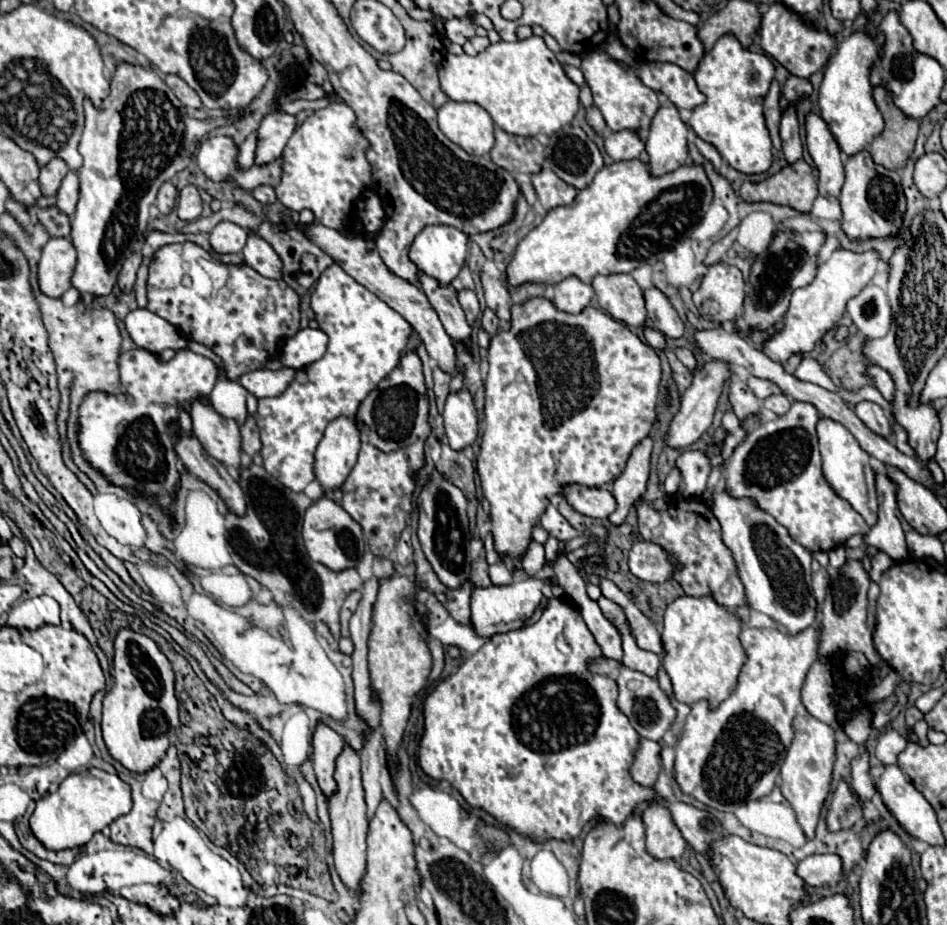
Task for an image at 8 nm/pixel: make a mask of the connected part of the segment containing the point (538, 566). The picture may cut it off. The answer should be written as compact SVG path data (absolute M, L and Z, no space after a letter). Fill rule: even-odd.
M532 542L526 554L522 556L522 568L530 576L538 576L546 570L546 558L544 558L544 546L538 542Z

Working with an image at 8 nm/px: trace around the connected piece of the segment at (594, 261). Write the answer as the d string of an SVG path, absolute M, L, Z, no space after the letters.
M640 160L630 162L614 162L604 166L594 182L580 190L576 200L570 206L554 208L546 214L540 226L524 236L524 240L516 246L512 262L506 266L506 284L510 288L518 288L520 284L558 284L568 276L576 276L584 284L592 284L598 274L610 276L616 272L632 272L640 264L658 256L660 252L672 248L684 238L690 238L692 230L700 224L702 216L712 204L712 186L702 170L702 166L682 166L664 176L650 176L650 170Z

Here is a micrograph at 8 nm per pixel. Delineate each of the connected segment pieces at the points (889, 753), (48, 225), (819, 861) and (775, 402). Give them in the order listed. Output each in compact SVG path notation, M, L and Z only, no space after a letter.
M890 728L888 732L884 732L880 738L878 738L878 744L876 744L876 758L882 762L882 764L898 764L898 754L906 748L906 738L904 734L900 734L898 730Z
M46 208L38 210L38 222L46 228L50 236L70 236L70 220L66 214L62 214L58 208Z
M814 854L796 864L796 874L806 882L806 886L834 888L842 878L842 862L836 854Z
M768 396L766 400L764 400L764 408L768 408L768 410L772 410L774 414L784 414L784 412L788 412L788 408L790 408L790 400L786 398L786 396Z

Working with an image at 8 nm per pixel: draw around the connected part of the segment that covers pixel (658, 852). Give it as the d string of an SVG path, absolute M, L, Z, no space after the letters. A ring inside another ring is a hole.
M650 804L642 812L642 822L646 826L646 850L656 860L680 860L686 842L672 822L670 812L660 804Z

